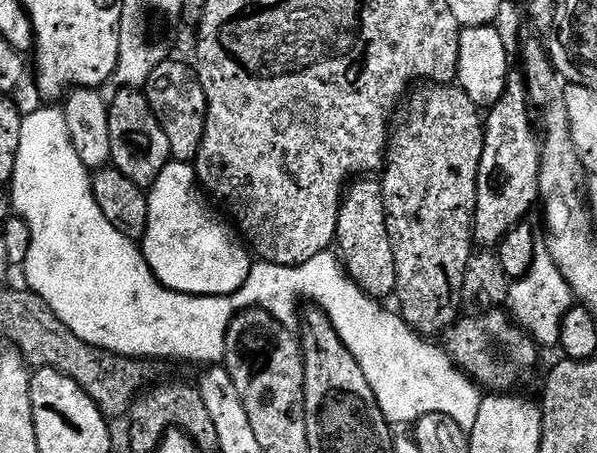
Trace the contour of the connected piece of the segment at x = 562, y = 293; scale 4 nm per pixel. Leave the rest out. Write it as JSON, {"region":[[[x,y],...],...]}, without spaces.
{"region":[[[541,248],[537,259],[531,264],[527,276],[510,281],[507,310],[514,322],[533,337],[538,347],[561,345],[561,325],[569,309],[575,304],[572,288],[567,284],[563,272],[549,258],[549,251]]]}

